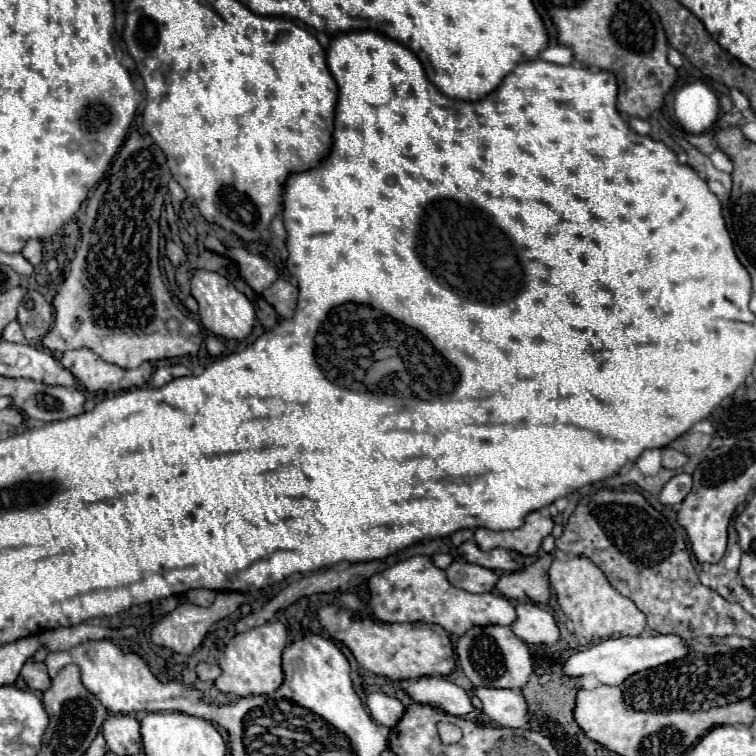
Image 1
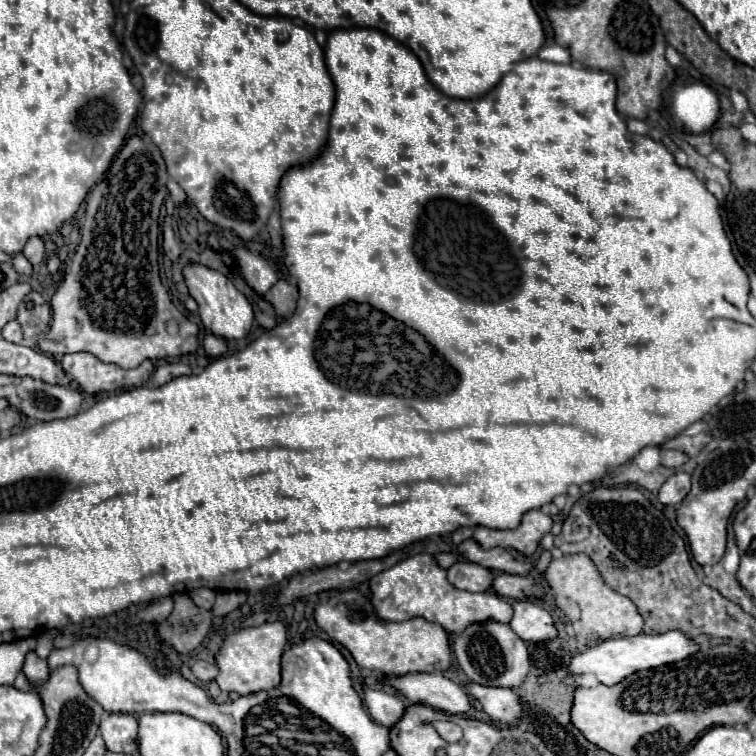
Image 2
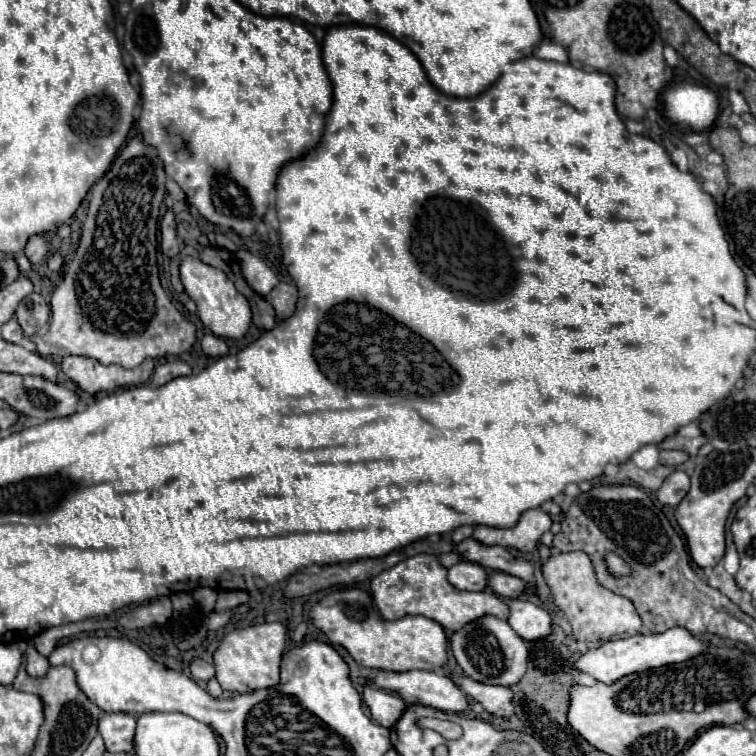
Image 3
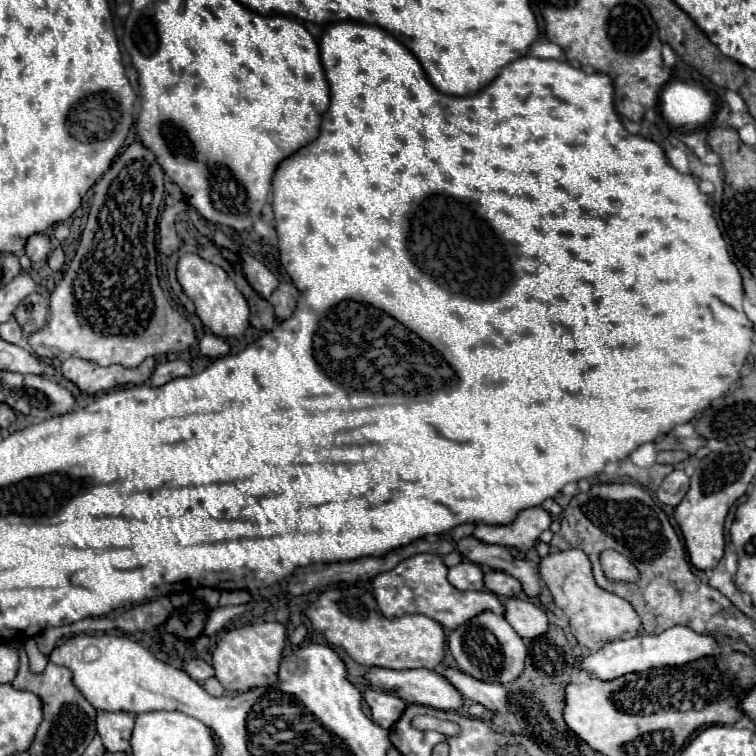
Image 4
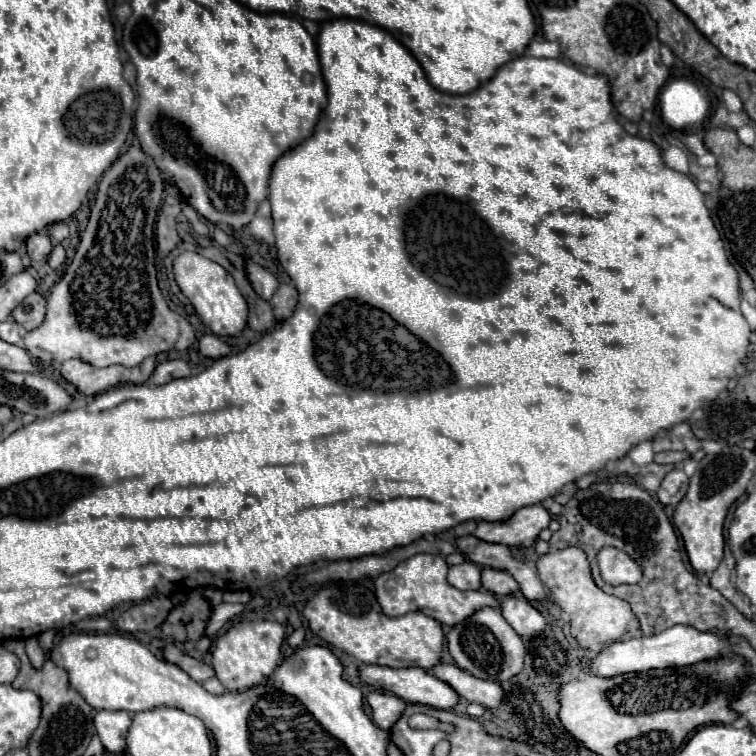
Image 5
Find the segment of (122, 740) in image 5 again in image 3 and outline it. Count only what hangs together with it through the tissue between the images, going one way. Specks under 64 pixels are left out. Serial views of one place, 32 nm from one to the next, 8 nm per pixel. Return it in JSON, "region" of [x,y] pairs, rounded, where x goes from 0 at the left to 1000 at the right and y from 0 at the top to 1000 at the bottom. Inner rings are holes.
{"region":[[[138,942],[130,952],[130,968],[138,976],[138,987],[143,995],[167,995],[177,997],[175,976],[177,976],[180,950],[167,942],[143,944]]]}

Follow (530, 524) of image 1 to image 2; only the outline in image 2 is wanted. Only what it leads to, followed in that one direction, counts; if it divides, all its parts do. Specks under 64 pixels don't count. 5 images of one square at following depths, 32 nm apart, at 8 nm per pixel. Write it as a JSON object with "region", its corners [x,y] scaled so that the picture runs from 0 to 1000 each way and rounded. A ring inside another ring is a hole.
{"region":[[[701,675],[690,683],[690,690],[680,701],[651,701],[640,696],[627,698],[627,714],[638,725],[680,725],[690,733],[706,733],[720,706],[730,698],[730,685],[717,675]]]}

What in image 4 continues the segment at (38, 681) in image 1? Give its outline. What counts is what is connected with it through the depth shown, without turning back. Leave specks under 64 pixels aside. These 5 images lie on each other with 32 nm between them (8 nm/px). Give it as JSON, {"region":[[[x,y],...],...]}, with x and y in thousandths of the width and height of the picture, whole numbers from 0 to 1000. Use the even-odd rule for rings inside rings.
{"region":[[[37,844],[37,847],[32,849],[32,857],[34,857],[37,873],[40,873],[40,886],[42,886],[42,889],[56,889],[56,886],[61,884],[61,878],[63,878],[63,870],[50,860],[45,844]]]}

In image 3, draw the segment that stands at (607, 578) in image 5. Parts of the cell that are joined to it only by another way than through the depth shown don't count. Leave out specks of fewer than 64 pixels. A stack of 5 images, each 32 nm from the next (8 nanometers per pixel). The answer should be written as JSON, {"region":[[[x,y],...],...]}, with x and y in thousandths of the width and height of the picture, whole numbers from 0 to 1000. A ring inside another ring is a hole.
{"region":[[[802,733],[799,743],[802,743],[804,757],[812,759],[812,762],[817,762],[817,765],[825,765],[825,762],[833,762],[836,759],[833,746],[831,743],[823,743],[823,738],[817,738],[817,733]]]}

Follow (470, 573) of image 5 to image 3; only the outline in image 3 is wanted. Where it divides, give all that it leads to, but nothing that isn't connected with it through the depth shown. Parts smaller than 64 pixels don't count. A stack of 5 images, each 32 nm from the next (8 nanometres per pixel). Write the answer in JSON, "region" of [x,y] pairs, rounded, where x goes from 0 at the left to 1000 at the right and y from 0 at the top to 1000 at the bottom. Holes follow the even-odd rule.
{"region":[[[608,741],[603,749],[593,754],[593,770],[606,780],[624,780],[624,783],[643,780],[646,775],[643,767],[646,767],[646,757],[627,743]]]}

